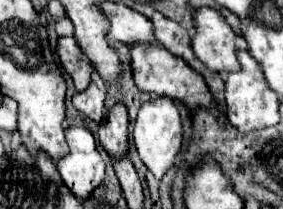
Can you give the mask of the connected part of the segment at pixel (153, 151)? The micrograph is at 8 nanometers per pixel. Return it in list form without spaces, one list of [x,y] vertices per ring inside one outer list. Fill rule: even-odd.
[[[157,96],[157,98],[147,100],[139,108],[139,116],[137,116],[135,128],[133,128],[133,142],[135,142],[135,148],[137,148],[143,164],[153,172],[155,178],[161,180],[163,174],[173,166],[173,160],[175,160],[177,152],[181,150],[181,142],[183,142],[183,128],[181,128],[179,110],[175,108],[171,98]]]

